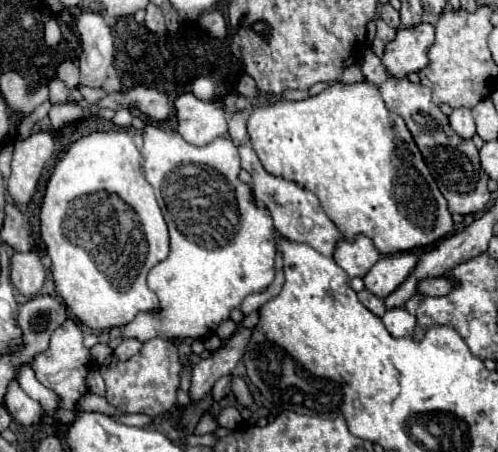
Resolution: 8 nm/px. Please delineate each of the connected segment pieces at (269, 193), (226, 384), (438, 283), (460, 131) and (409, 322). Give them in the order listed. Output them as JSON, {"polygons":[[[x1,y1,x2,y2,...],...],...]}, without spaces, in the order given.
{"polygons":[[[251,145,239,147,239,155,241,155,241,167,245,171,249,171,251,177,253,177,253,195,255,195,255,201,263,203,271,211,273,221,275,221,275,229,279,231,279,235,289,239,289,241,295,241,295,243,305,243,305,245,313,247,315,251,319,251,321,255,331,257,335,243,341,239,341,233,333,225,333,221,325,215,317,195,311,193,309,189,297,185,295,181,289,181,289,179,275,177,275,175,267,173,263,169,261,161,257,159,255,151,251,149]],[[225,375,225,377,221,377,221,379,213,385,211,395,213,395,215,401,221,401,229,391,231,391,231,375]],[[443,277,423,279,417,285,417,291,423,293,423,295,447,295,451,289,453,289,453,283,447,281,447,279,443,279]],[[465,107,453,109,453,113,449,115,449,125,459,137,471,139,475,135,475,121,473,121,471,109,465,109]],[[393,307,387,309,387,313,383,315,383,325,393,337,405,337,405,335,413,335,417,319,405,307]]]}

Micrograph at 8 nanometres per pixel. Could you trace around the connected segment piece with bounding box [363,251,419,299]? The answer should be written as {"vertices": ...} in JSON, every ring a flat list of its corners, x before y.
{"vertices":[[411,251,381,257,381,261,365,275,365,289,377,293,377,297,389,297,411,275,417,261,417,255]]}

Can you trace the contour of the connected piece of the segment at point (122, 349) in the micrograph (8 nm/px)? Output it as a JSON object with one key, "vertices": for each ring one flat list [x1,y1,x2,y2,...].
{"vertices":[[125,339,119,347,115,347,115,351,113,351,113,355,117,357,117,359,121,359,121,361,125,361,125,359,129,359,129,357,133,357,135,353,139,353,139,349,141,349,141,341,137,341,137,339]]}

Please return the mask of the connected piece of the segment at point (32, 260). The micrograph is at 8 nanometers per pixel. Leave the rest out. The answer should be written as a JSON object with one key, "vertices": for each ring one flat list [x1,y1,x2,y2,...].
{"vertices":[[37,251,15,253,11,257,11,281,21,295,35,295,47,279,47,267]]}

